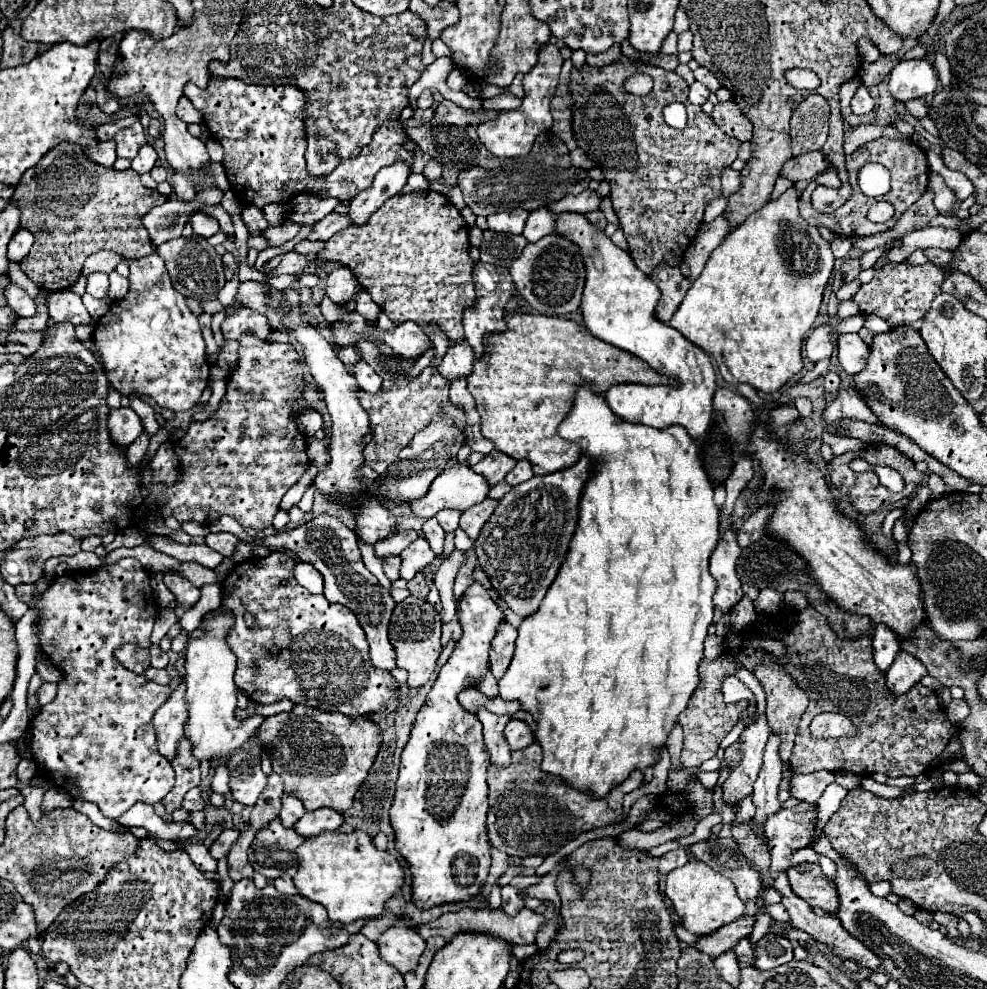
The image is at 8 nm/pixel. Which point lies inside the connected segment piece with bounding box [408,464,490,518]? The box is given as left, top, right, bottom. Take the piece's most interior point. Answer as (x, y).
(458, 487)

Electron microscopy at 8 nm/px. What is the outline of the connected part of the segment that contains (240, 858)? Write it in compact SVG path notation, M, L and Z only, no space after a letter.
M246 822L246 828L240 832L238 840L232 844L230 854L228 854L228 874L232 880L242 880L242 878L252 878L254 870L248 862L248 846L254 840L254 830L250 830L250 822Z

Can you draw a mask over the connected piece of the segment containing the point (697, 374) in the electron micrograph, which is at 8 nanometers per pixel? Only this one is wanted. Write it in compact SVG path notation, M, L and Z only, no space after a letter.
M558 214L554 232L580 250L586 266L586 286L582 296L582 316L586 328L600 340L622 348L644 362L648 362L656 372L674 376L680 386L640 386L640 384L622 384L612 386L604 400L610 410L634 424L646 424L658 430L670 426L684 426L686 432L696 440L700 438L712 422L712 398L718 388L716 370L710 356L688 342L678 330L672 330L668 324L654 318L654 308L660 300L658 286L636 268L630 254L618 248L604 230L596 228L584 214Z

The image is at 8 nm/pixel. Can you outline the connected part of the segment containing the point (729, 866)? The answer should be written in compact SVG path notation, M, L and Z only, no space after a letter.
M710 838L696 842L690 846L690 856L730 878L744 902L758 896L762 878L754 868L750 868L746 858L742 858L734 838Z

